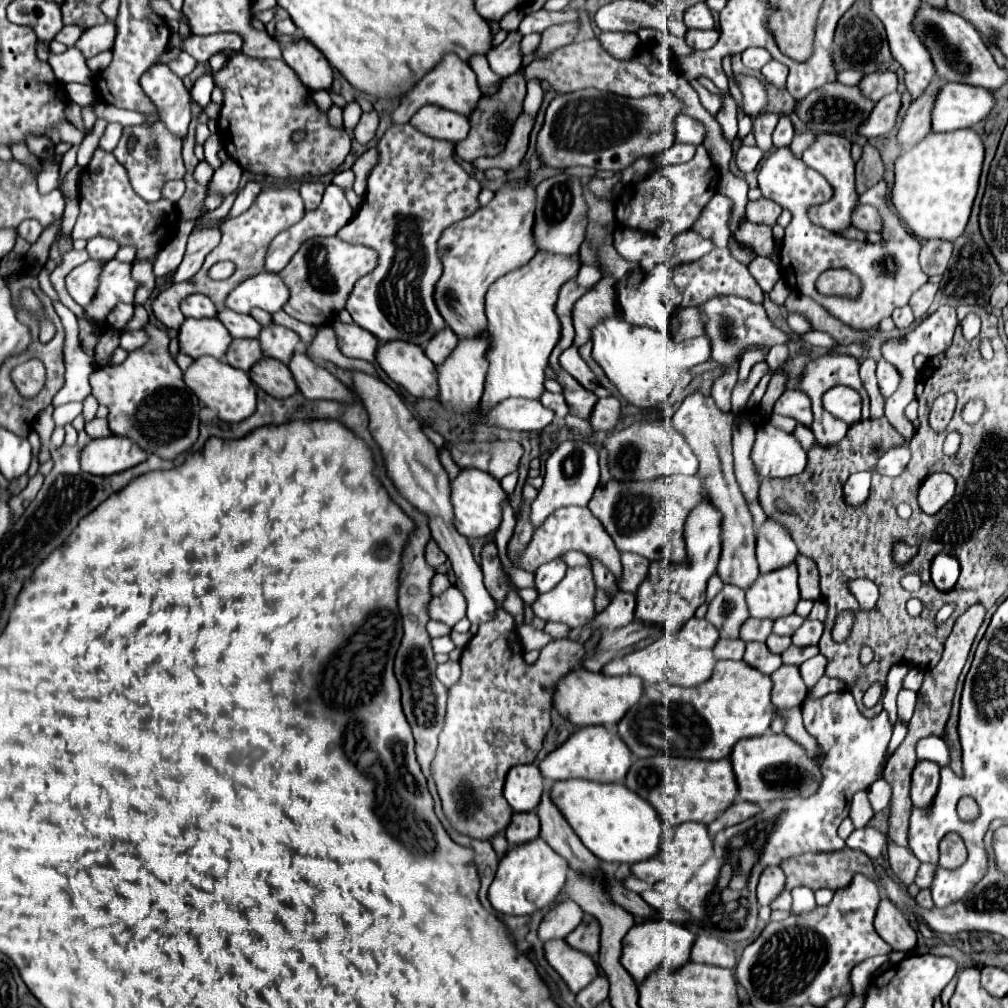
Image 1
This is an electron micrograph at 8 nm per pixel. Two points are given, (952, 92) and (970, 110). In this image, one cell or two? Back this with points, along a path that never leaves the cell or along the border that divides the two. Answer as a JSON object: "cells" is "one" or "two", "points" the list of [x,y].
{"cells":"one","points":[[962,99]]}

